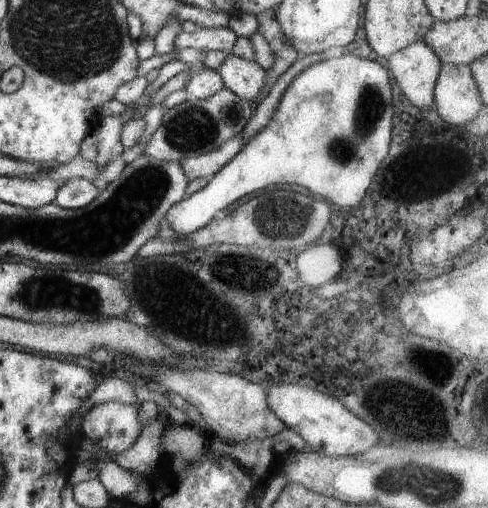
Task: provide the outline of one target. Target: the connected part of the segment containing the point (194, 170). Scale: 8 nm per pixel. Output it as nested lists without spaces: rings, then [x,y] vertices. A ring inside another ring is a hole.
[[[236,133],[210,152],[180,160],[182,170],[190,181],[200,177],[212,177],[243,147],[243,134]]]

